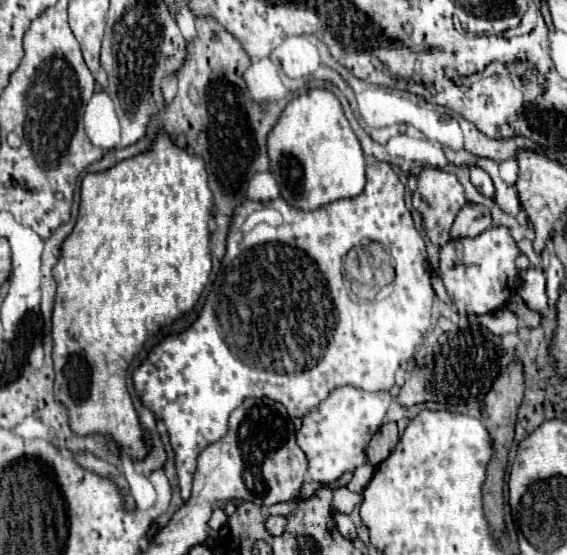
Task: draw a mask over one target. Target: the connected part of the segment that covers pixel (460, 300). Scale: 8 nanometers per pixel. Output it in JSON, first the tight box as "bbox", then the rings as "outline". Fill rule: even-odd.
{"bbox":[439,228,519,314],"outline":[[[489,228],[477,238],[449,240],[439,250],[439,268],[441,280],[453,298],[453,304],[459,314],[487,314],[499,310],[507,304],[511,294],[515,292],[519,270],[515,266],[517,244],[507,228]]]}

